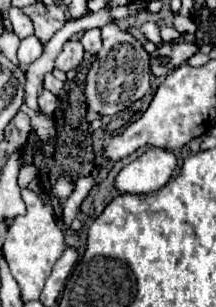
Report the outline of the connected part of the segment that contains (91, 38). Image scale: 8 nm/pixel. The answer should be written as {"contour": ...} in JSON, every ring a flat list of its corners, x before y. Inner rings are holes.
{"contour":[[94,28,94,30,86,30,86,32,82,32,80,42,82,42,82,46,84,46,86,52,90,52,90,54,98,54,98,50,100,50,100,46,102,46,100,30]]}

